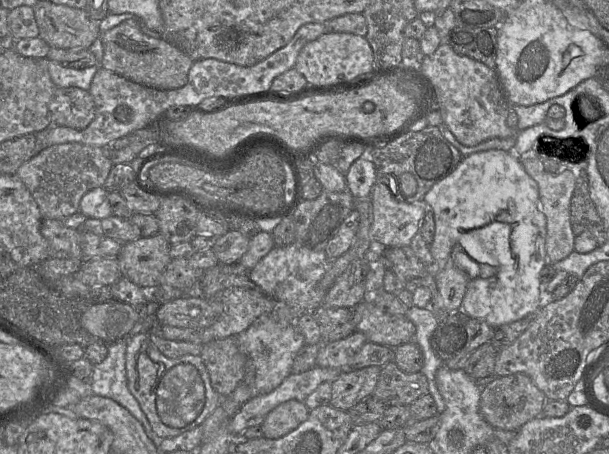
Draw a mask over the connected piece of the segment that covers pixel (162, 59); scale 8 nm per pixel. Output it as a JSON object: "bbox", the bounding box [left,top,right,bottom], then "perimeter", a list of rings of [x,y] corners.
{"bbox":[98,18,193,89],"perimeter":[[[136,18],[121,22],[100,33],[104,55],[98,63],[130,81],[158,89],[177,89],[187,82],[193,60],[182,50],[162,38],[156,32],[147,31]]]}

